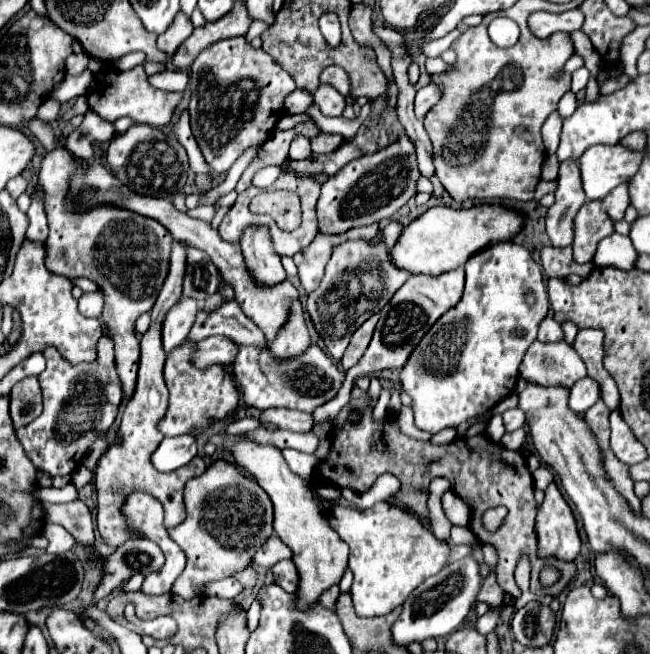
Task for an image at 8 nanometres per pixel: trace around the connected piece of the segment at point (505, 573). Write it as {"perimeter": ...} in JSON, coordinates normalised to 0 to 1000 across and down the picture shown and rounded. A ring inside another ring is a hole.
{"perimeter":[[[548,589],[542,595],[538,607],[538,635],[526,656],[511,656],[508,671],[508,690],[495,708],[489,708],[486,732],[480,732],[480,742],[489,735],[514,739],[517,745],[542,748],[548,754],[563,754],[575,735],[600,723],[615,735],[615,751],[603,760],[609,772],[618,772],[618,778],[643,787],[652,803],[662,803],[658,791],[658,742],[668,729],[683,729],[692,735],[692,751],[698,751],[720,775],[723,775],[723,812],[735,821],[738,830],[757,833],[766,846],[763,858],[763,888],[772,898],[775,907],[788,913],[800,913],[800,901],[791,891],[791,867],[797,861],[797,852],[803,846],[812,846],[822,852],[822,873],[818,873],[818,891],[815,904],[825,910],[846,910],[858,913],[880,882],[886,879],[886,861],[883,858],[862,858],[849,852],[828,852],[828,821],[825,821],[825,763],[822,763],[822,735],[809,711],[809,699],[800,690],[778,687],[772,677],[760,677],[745,662],[720,668],[720,671],[702,671],[689,680],[668,680],[662,674],[643,674],[628,665],[622,665],[606,641],[603,631],[591,638],[591,644],[575,644],[572,625],[578,613],[569,616],[566,601],[554,598]],[[775,772],[782,775],[778,800],[769,812],[751,815],[742,806],[742,784],[754,775]],[[837,864],[852,864],[865,873],[865,885],[849,898],[831,898],[828,894],[828,876]]]}

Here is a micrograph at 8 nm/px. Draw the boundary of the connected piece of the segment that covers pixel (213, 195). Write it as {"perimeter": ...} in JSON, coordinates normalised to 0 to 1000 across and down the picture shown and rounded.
{"perimeter":[[[394,222],[394,225],[385,225],[385,228],[382,228],[382,231],[378,231],[378,234],[375,234],[375,237],[372,237],[360,252],[357,252],[357,258],[349,263],[345,277],[335,280],[335,283],[329,283],[326,292],[323,292],[320,298],[308,301],[308,310],[305,310],[305,313],[332,313],[332,307],[335,307],[342,298],[354,295],[354,292],[363,286],[363,280],[366,280],[372,261],[378,258],[378,252],[385,249],[385,243],[391,240],[394,231],[397,231],[397,222]]]}

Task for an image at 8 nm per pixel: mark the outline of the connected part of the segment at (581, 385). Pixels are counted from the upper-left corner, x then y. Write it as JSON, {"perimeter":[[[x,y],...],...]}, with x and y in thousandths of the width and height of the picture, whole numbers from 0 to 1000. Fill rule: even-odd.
{"perimeter":[[[898,576],[895,583],[889,583],[880,595],[877,595],[877,613],[874,622],[883,631],[898,631],[908,619],[914,619],[914,613],[920,613],[920,586],[908,576]]]}

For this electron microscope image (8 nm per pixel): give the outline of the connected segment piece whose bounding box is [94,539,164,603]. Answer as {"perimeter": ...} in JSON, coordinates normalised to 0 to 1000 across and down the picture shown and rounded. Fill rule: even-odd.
{"perimeter":[[[200,824],[188,836],[182,836],[163,858],[166,870],[154,882],[145,922],[197,888],[209,876],[206,867],[218,867],[218,879],[243,873],[252,864],[252,846],[237,827]]]}

